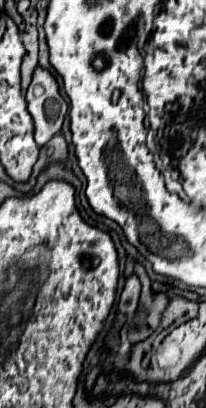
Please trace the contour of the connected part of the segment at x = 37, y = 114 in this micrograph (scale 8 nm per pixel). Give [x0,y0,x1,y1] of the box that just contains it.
[26,68,68,146]

